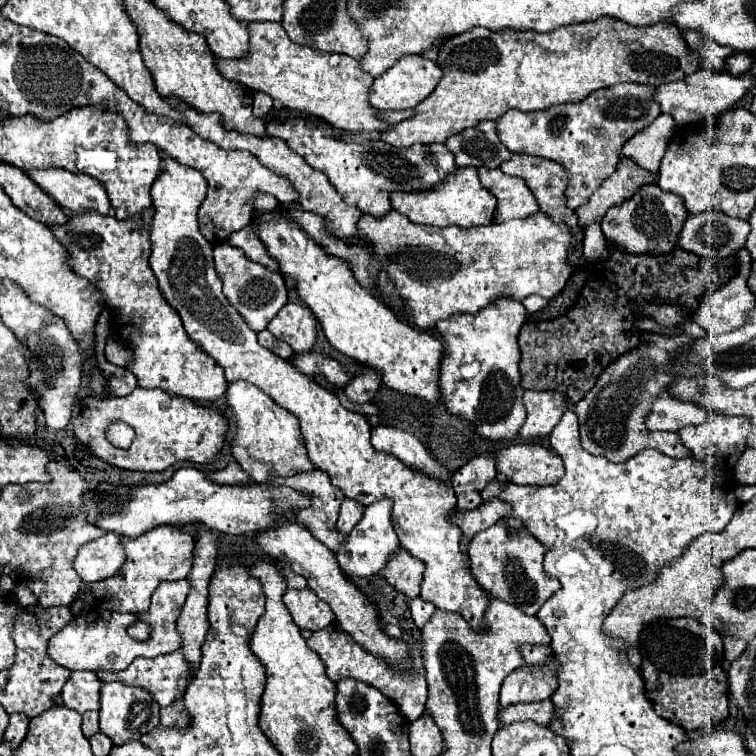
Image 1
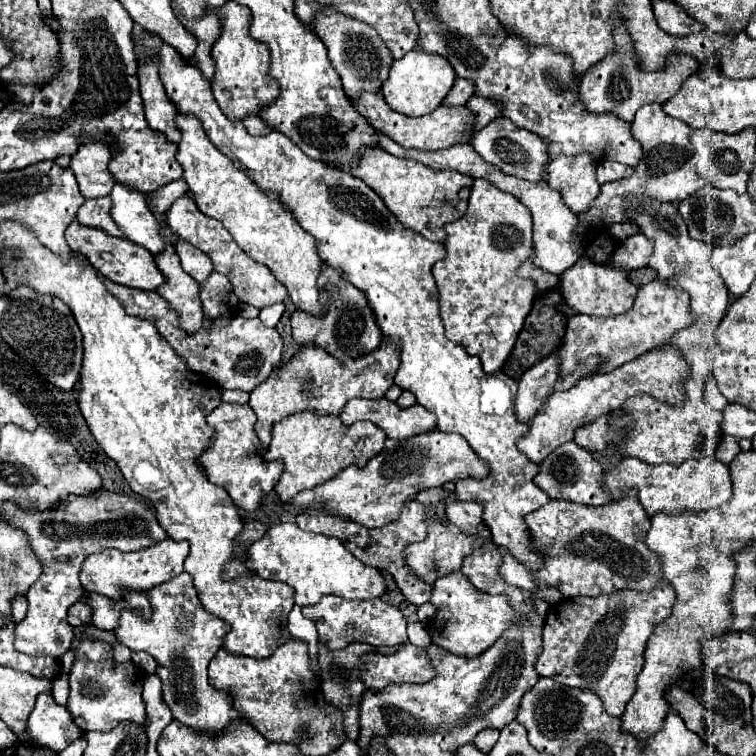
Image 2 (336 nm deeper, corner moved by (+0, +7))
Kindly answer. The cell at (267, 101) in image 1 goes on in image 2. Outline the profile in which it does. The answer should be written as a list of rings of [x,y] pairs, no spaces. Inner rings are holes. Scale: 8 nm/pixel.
[[[249,114],[249,116],[245,116],[245,118],[243,118],[243,124],[245,124],[247,132],[253,134],[253,136],[261,136],[261,134],[271,132],[271,128],[269,128],[261,118],[257,118],[257,114]]]

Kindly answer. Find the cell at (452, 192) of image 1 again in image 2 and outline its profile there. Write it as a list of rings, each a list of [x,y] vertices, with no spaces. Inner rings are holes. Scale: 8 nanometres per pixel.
[[[369,148],[363,152],[361,162],[355,168],[345,168],[371,186],[387,204],[387,208],[399,218],[403,226],[409,226],[433,242],[445,240],[443,226],[451,220],[457,220],[467,210],[469,190],[473,184],[471,176],[465,176],[457,170],[431,170],[429,166],[417,160],[395,158],[381,148]]]

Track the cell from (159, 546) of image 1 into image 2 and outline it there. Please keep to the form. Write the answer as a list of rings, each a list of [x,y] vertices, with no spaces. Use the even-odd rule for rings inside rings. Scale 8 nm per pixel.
[[[165,538],[165,542],[157,542],[155,546],[147,546],[137,552],[119,552],[119,550],[103,550],[99,554],[91,554],[83,562],[81,584],[89,594],[103,594],[115,602],[123,598],[123,592],[147,592],[153,586],[159,586],[183,572],[183,562],[189,554],[189,546],[185,542],[175,542],[173,538]]]

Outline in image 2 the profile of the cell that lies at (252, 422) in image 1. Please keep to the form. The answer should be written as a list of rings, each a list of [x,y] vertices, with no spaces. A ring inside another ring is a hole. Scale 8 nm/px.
[[[305,410],[303,414],[289,414],[287,418],[283,418],[283,422],[277,422],[273,426],[273,440],[267,452],[263,454],[263,460],[283,462],[285,468],[281,478],[275,484],[275,492],[285,504],[297,492],[327,482],[345,466],[351,466],[351,464],[365,466],[375,454],[383,450],[385,440],[387,436],[383,434],[383,430],[379,430],[371,422],[355,422],[347,426],[335,414],[329,416],[329,414],[315,414]]]

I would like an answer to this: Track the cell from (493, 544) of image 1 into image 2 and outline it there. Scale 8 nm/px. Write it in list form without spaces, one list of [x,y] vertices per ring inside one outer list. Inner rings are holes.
[[[635,490],[607,506],[585,506],[571,500],[549,500],[535,512],[525,516],[527,530],[531,534],[531,550],[541,552],[543,568],[527,570],[521,562],[505,548],[501,552],[501,578],[521,590],[539,592],[541,584],[557,588],[563,598],[575,596],[599,596],[611,594],[623,588],[651,590],[661,578],[659,558],[645,546],[645,534],[649,530],[649,518],[639,506]]]

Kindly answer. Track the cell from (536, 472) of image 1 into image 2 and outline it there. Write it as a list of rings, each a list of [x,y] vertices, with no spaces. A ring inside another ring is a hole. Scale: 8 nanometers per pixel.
[[[567,442],[563,446],[559,446],[557,450],[553,450],[541,464],[539,464],[539,474],[533,478],[537,482],[537,486],[547,492],[549,498],[561,498],[561,500],[571,500],[571,502],[579,502],[579,504],[587,504],[587,506],[601,506],[607,504],[607,494],[601,488],[599,480],[603,474],[601,464],[591,456],[589,450],[583,450],[579,444],[575,442]]]

